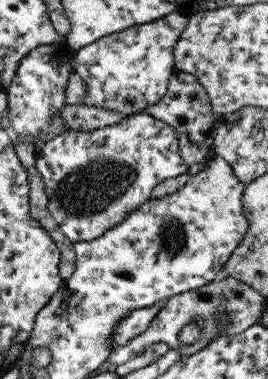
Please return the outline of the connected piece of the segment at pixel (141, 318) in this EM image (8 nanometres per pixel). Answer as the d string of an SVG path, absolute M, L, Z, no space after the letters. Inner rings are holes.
M160 303L131 312L129 316L121 320L121 323L118 325L116 334L113 340L111 340L113 348L121 347L129 342L129 340L146 332L150 328L150 323L161 313L163 308L163 304Z

